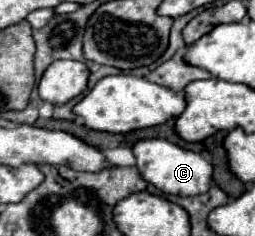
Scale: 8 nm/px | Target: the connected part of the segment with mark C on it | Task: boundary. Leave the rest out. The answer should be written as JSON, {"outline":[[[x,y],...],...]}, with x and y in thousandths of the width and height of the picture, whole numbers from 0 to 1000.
{"outline":[[[561,589],[522,614],[522,648],[537,665],[537,716],[545,733],[600,775],[624,809],[663,826],[796,826],[796,809],[820,809],[835,775],[835,699],[765,640],[733,640],[655,589]]]}

